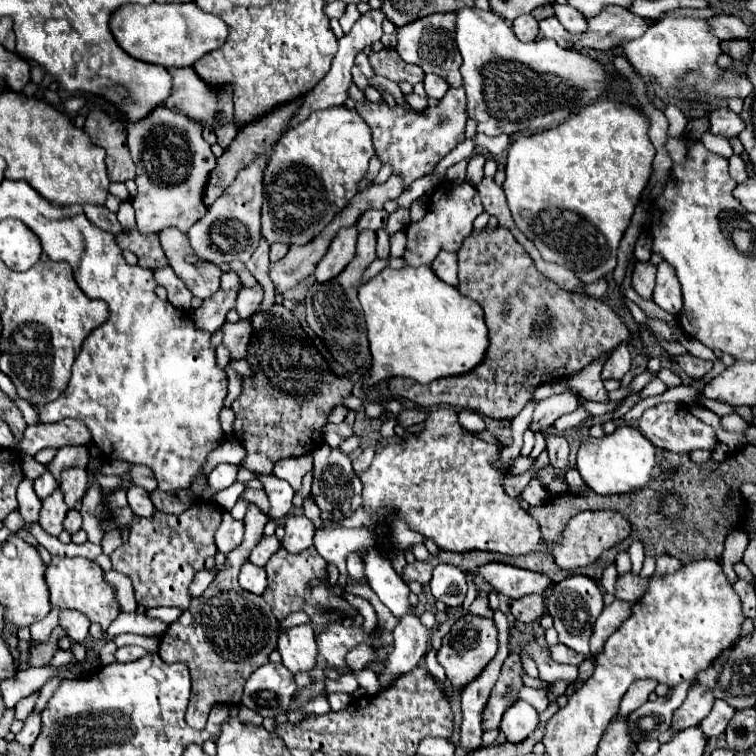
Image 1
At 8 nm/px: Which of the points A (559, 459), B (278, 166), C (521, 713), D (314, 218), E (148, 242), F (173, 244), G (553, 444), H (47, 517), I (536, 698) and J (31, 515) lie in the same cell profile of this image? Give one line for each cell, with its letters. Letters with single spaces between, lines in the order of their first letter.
A G
B D
C
E
F
H
I
J

